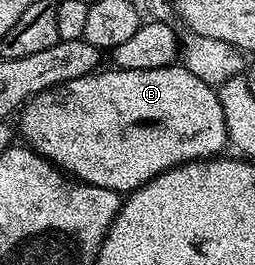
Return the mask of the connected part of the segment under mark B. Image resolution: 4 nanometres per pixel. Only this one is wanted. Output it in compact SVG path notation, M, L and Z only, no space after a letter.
M182 64L152 70L117 70L114 68L106 70L103 68L94 74L86 74L77 80L61 82L58 86L36 94L21 107L17 114L18 118L17 130L18 133L19 130L23 133L22 141L30 149L36 150L42 158L47 158L54 166L58 166L64 174L85 184L93 184L97 188L109 188L120 192L130 192L139 186L144 186L149 180L153 180L159 174L164 174L166 170L172 170L175 166L186 166L189 162L198 162L222 155L223 146L228 145L225 112L221 112L218 89L205 84L205 80L197 80L197 76L193 76L193 72L186 70Z

